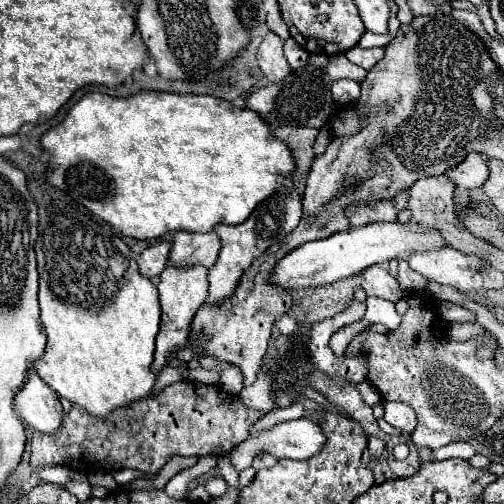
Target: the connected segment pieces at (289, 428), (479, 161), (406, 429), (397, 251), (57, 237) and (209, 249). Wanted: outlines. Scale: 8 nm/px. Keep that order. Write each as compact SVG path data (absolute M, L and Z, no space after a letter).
M297 418L297 420L289 420L289 422L279 422L267 430L261 430L253 436L249 436L247 440L243 440L233 452L233 468L237 472L249 468L249 464L253 462L253 458L259 454L259 452L269 452L273 456L279 456L279 458L293 458L293 460L307 460L311 458L313 454L317 454L325 444L325 436L321 432L321 428L311 422L309 418Z
M471 152L459 166L447 170L447 176L451 176L451 180L455 180L455 184L459 188L481 188L483 182L489 178L489 166L487 166L487 158L483 154Z
M385 402L385 420L391 426L399 428L403 436L411 434L417 426L415 410L405 402Z
M373 222L361 228L349 228L343 232L337 232L335 236L329 236L325 240L315 240L299 246L297 250L289 252L283 260L277 262L271 274L271 282L285 288L285 290L305 290L305 288L315 288L323 284L331 284L343 278L351 278L359 274L363 268L373 266L373 264L387 264L391 260L407 258L413 252L423 252L423 250L439 250L447 242L445 238L417 222Z
M49 204L41 206L39 210L39 236L35 242L35 254L37 254L37 272L39 272L39 306L41 306L41 322L47 330L47 346L43 356L33 364L37 374L59 394L71 400L73 404L79 404L85 408L89 414L107 418L115 408L129 406L135 400L151 396L153 384L155 384L155 374L151 372L151 362L153 362L153 350L155 350L155 336L159 332L159 298L157 298L157 288L153 286L151 280L141 276L137 262L131 258L131 248L125 244L123 236L119 230L115 230L111 224L97 220L91 210L87 210L83 204Z
M175 232L169 264L173 266L201 264L205 268L211 268L217 262L219 248L221 248L221 240L219 236L215 236L215 232L207 232L207 234Z

